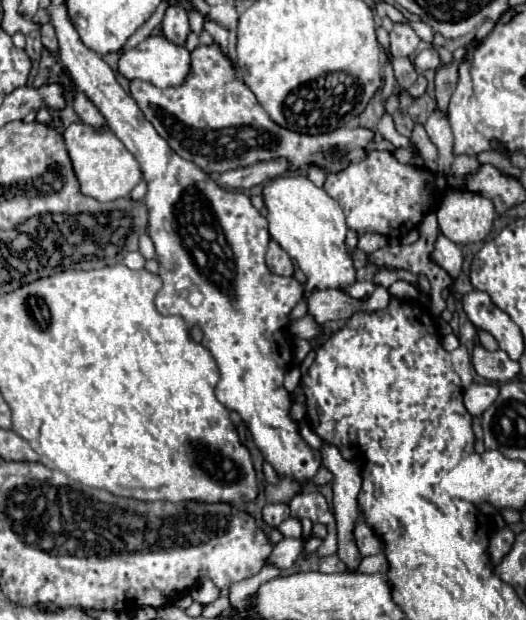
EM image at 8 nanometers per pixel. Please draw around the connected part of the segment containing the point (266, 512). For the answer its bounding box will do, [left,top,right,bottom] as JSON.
[262,504,290,526]

